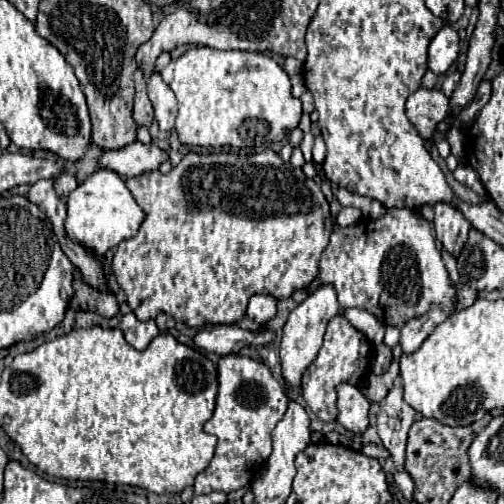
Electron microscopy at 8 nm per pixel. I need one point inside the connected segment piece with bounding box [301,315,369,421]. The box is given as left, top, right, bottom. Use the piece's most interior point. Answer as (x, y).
(340, 361)

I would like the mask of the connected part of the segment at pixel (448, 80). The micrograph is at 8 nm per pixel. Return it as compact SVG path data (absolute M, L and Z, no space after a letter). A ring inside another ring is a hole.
M457 71L445 77L445 81L443 81L443 93L445 93L447 97L453 95L453 91L455 91L457 85L459 85L459 79L461 79L461 73L457 73Z

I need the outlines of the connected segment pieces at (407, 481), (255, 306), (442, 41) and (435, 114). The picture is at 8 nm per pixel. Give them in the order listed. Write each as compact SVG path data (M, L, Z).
M396 472L394 474L394 482L395 484L401 489L403 496L409 502L413 500L413 489L414 489L414 482L411 479L410 475L404 472Z
M253 295L249 299L247 317L257 321L259 325L265 325L269 319L277 315L277 299L271 295Z
M445 25L429 43L429 69L443 75L459 55L459 35L451 25Z
M419 89L407 99L407 117L423 139L431 139L437 121L447 117L449 99L437 89Z

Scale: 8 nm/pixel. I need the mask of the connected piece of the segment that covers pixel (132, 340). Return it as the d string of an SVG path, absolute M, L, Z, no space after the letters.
M127 313L121 317L121 323L119 323L119 329L123 331L127 343L131 347L135 347L137 351L143 351L147 349L147 345L151 343L153 337L157 337L159 329L155 325L153 319L149 321L139 321L133 313Z

